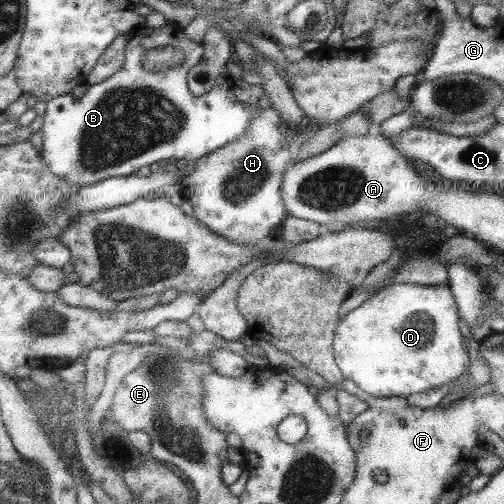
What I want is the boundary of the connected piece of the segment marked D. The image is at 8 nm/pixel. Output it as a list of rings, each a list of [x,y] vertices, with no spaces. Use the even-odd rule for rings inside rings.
[[[405,283],[391,284],[391,286],[381,287],[377,292],[361,302],[357,308],[351,309],[351,311],[345,313],[341,319],[338,319],[331,343],[333,358],[337,368],[339,368],[343,376],[343,379],[350,380],[355,386],[359,387],[359,390],[369,394],[369,396],[383,398],[399,397],[405,399],[411,393],[425,391],[425,389],[429,388],[441,387],[445,385],[445,383],[453,381],[455,377],[459,376],[459,373],[463,373],[463,371],[469,369],[469,356],[467,356],[465,346],[467,336],[459,320],[457,308],[448,285],[420,285]]]

